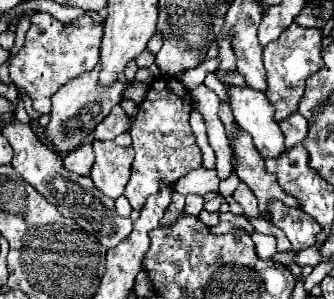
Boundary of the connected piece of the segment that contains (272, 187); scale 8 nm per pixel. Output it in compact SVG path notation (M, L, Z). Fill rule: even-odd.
M236 127L236 133L228 139L230 139L232 151L234 151L232 167L234 167L236 175L240 177L240 181L244 181L258 197L260 211L264 211L264 217L268 219L268 201L272 201L272 199L280 199L282 203L296 207L296 199L292 199L276 183L274 175L268 175L268 171L264 167L264 159L256 151L252 137L244 129Z

